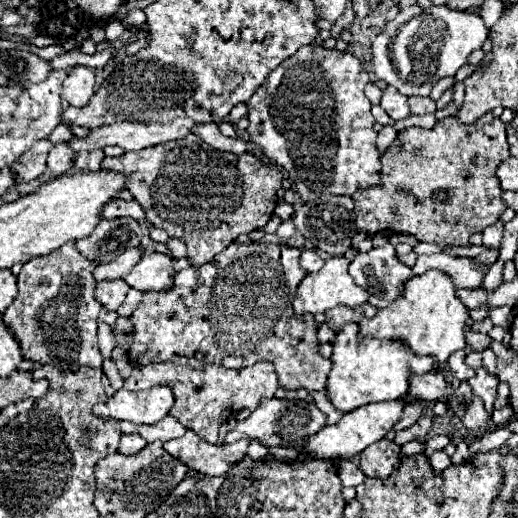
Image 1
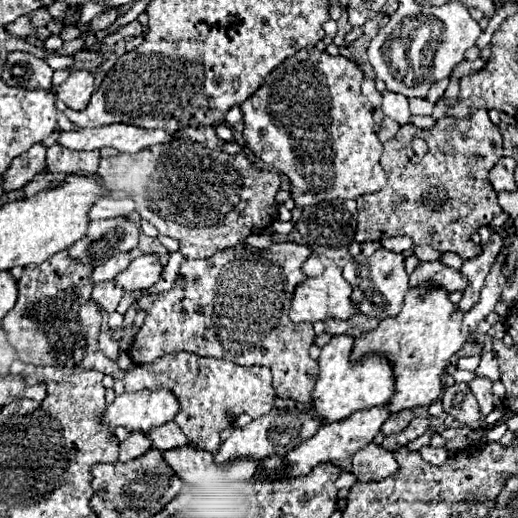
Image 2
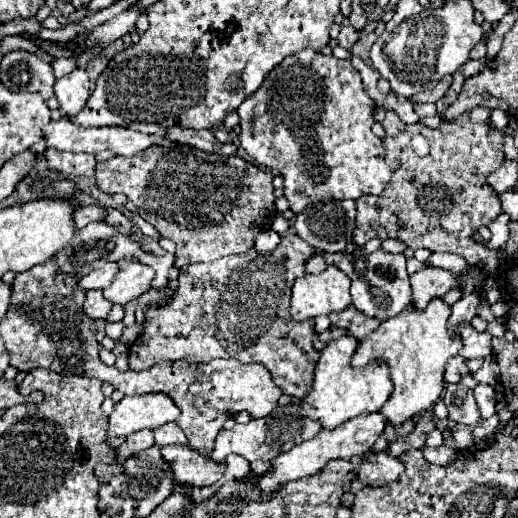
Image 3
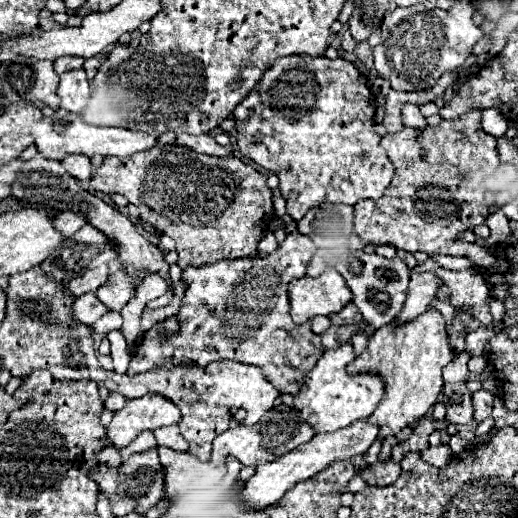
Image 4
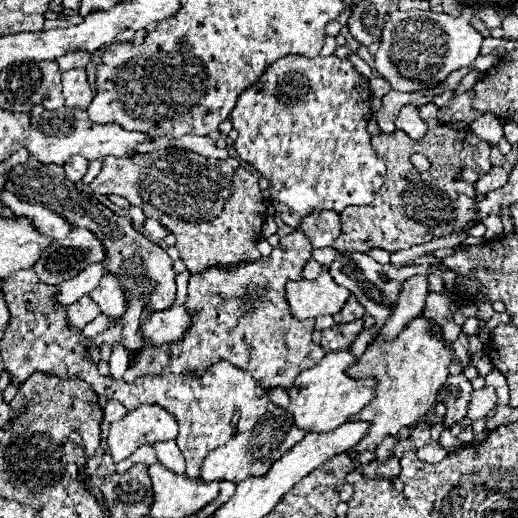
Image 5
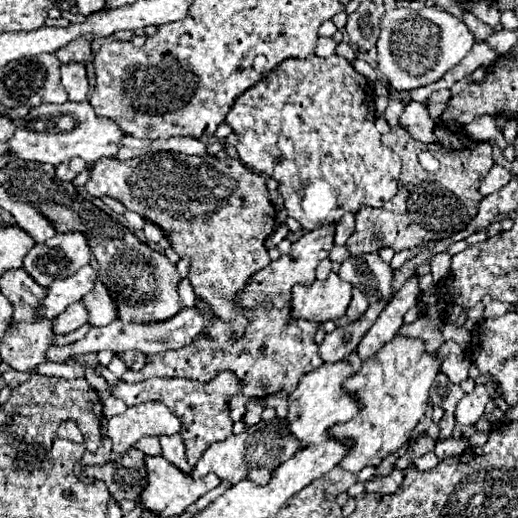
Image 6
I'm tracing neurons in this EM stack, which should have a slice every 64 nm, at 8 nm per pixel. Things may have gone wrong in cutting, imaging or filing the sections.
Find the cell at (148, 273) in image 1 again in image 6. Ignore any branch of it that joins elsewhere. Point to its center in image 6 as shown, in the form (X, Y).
(101, 305)

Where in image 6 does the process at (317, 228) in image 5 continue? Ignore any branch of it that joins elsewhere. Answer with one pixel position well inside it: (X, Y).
(345, 228)

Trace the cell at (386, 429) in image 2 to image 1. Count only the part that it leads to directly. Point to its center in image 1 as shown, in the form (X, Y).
(412, 412)

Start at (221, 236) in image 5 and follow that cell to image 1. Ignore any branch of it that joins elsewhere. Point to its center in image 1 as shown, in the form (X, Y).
(189, 191)

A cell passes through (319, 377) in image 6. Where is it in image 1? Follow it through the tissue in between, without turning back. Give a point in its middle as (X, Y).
(365, 371)

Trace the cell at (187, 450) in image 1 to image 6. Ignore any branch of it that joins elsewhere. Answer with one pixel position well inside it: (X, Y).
(168, 493)

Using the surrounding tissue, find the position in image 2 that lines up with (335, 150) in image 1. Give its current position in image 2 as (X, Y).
(337, 151)

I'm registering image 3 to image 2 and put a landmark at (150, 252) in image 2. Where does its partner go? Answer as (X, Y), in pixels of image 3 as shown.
(150, 257)

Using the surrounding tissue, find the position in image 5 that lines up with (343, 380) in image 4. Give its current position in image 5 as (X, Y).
(345, 375)

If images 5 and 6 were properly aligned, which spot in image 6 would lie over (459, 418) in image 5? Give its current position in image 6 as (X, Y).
(456, 419)

